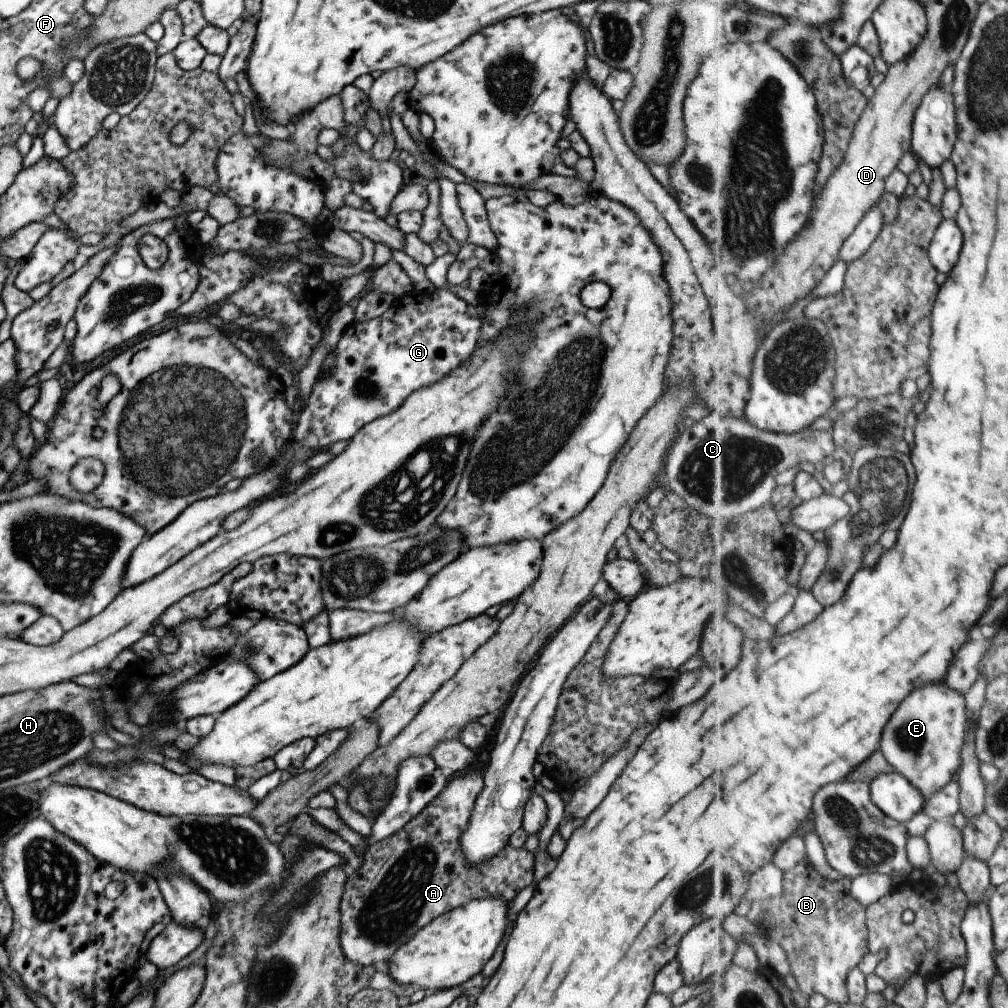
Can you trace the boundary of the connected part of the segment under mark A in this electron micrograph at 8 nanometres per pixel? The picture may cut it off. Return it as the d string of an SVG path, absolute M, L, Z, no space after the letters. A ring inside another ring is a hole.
M470 768L452 777L446 783L446 788L416 818L412 818L394 836L370 846L366 854L362 855L362 866L348 873L346 888L340 901L340 944L348 960L364 967L388 961L402 944L406 944L416 932L441 914L476 899L502 898L508 904L519 892L532 884L535 858L534 853L526 849L504 847L494 858L480 866L470 866L464 859L460 836L468 828L468 820L482 787L483 773L477 768Z

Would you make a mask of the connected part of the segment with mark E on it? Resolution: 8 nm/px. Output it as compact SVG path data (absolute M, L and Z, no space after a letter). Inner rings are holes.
M947 682L926 684L906 698L906 704L898 708L890 720L880 750L924 794L926 800L944 790L958 778L962 770L962 750L968 732L966 694L950 688Z

